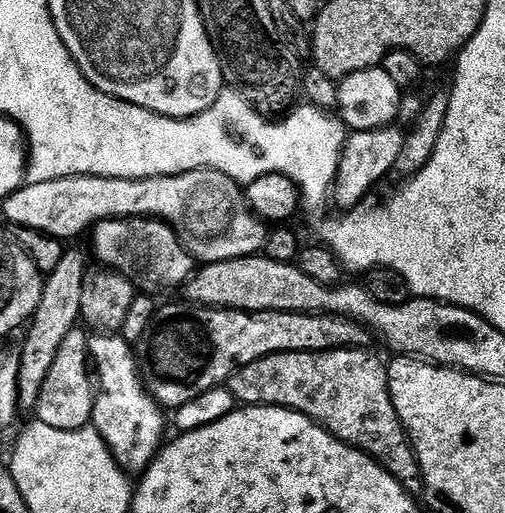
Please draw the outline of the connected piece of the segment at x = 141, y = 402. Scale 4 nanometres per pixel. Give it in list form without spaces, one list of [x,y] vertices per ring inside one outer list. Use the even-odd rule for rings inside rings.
[[[120,335],[89,336],[88,352],[98,378],[90,425],[102,435],[120,468],[129,474],[140,475],[155,461],[157,453],[165,444],[165,410],[152,396],[145,378],[144,381],[140,378],[141,366],[138,364],[137,354],[136,357],[132,354],[132,349],[133,346]]]

